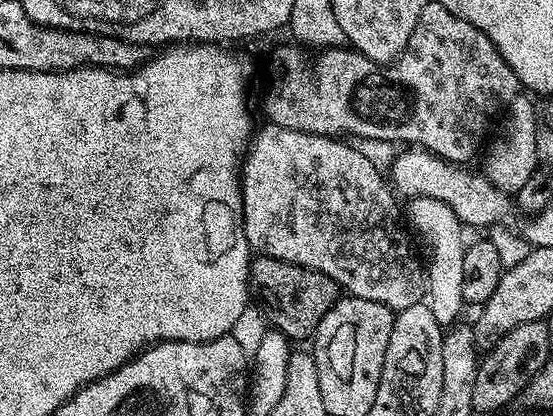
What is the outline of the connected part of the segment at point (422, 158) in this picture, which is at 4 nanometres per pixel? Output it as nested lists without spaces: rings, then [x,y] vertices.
[[[422,149],[407,150],[411,151],[400,150],[389,168],[390,186],[400,196],[403,194],[407,195],[406,197],[436,198],[437,201],[444,202],[445,205],[451,207],[460,222],[468,228],[471,226],[490,229],[506,220],[503,219],[507,215],[507,203],[503,200],[506,198],[487,199],[486,193],[483,192],[485,179],[482,174],[476,173],[474,175],[473,172],[467,171],[471,169],[466,166],[449,163],[445,159],[440,159],[431,151]]]

